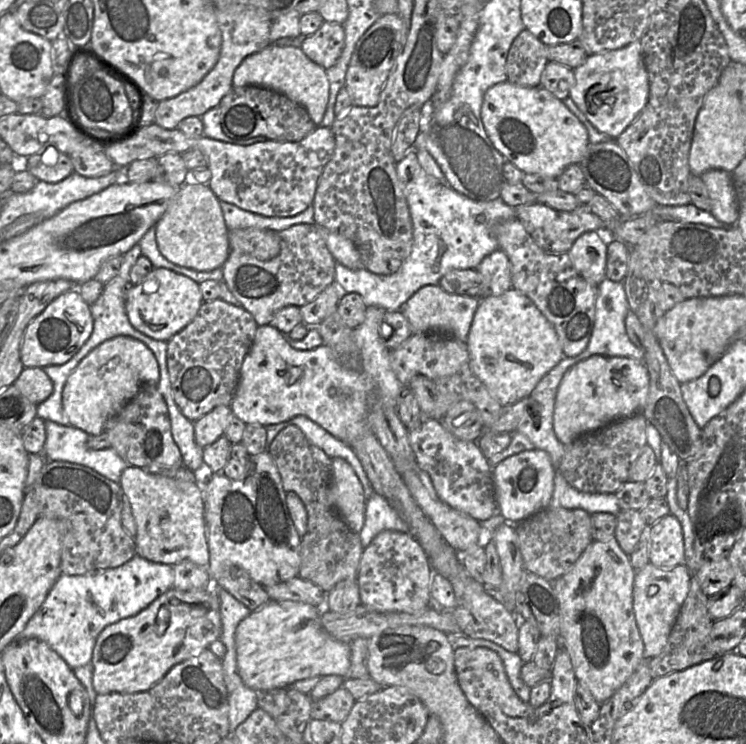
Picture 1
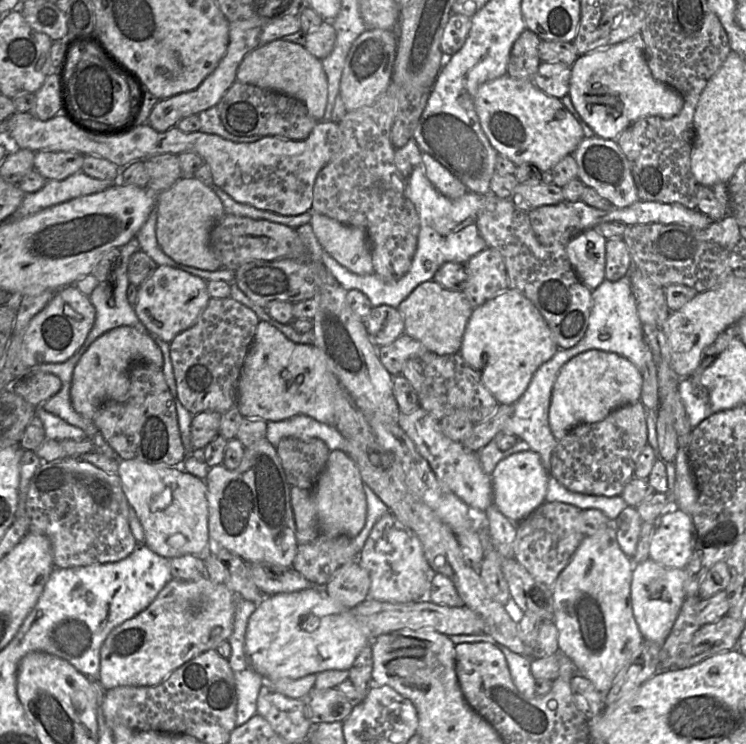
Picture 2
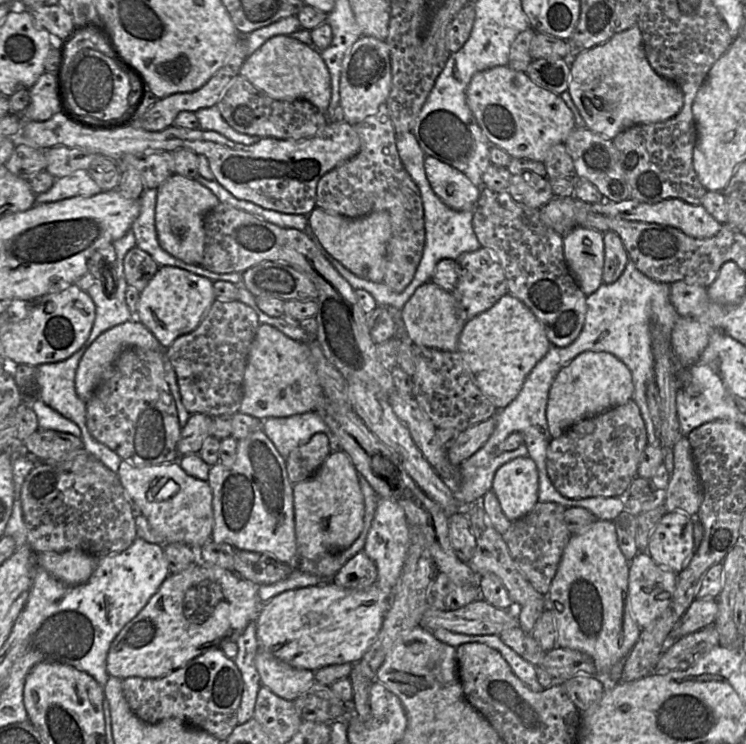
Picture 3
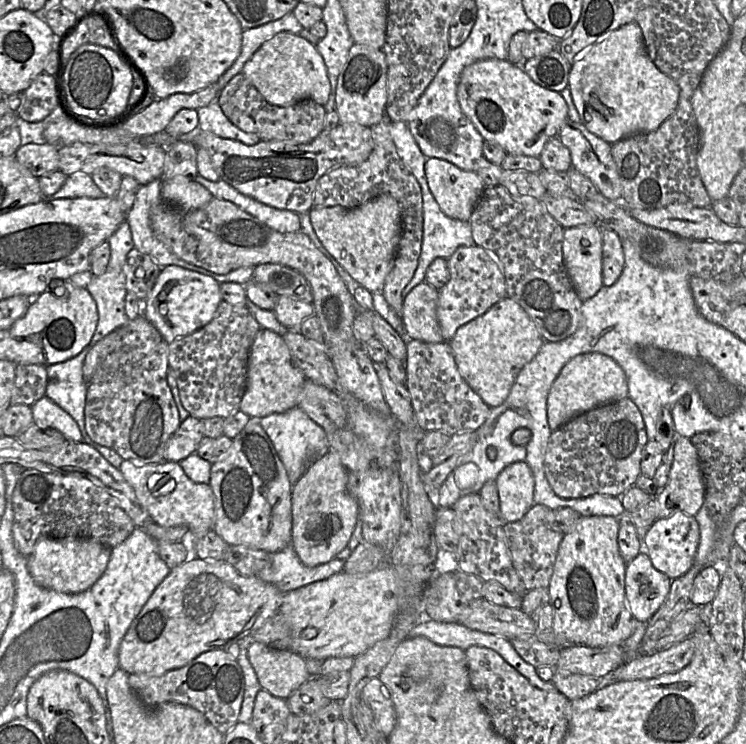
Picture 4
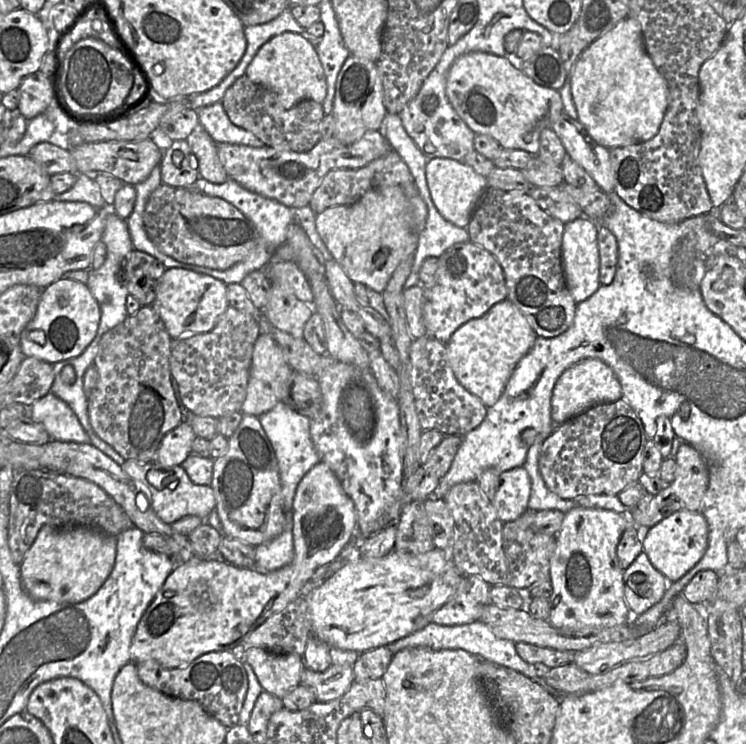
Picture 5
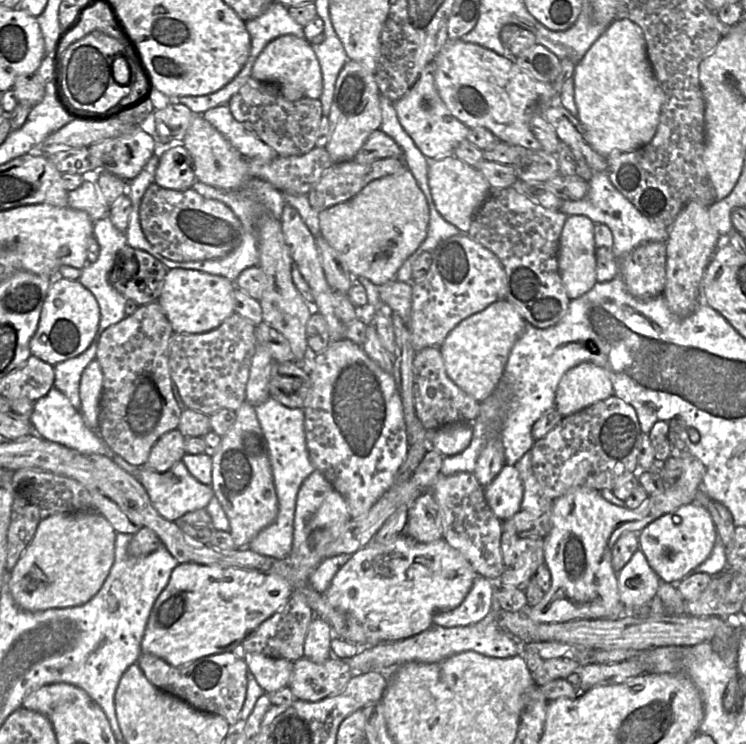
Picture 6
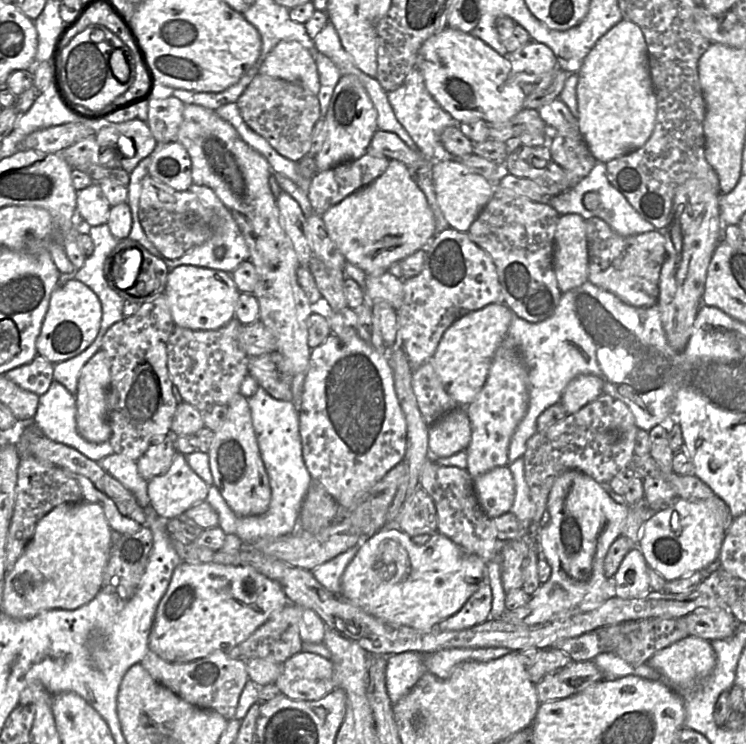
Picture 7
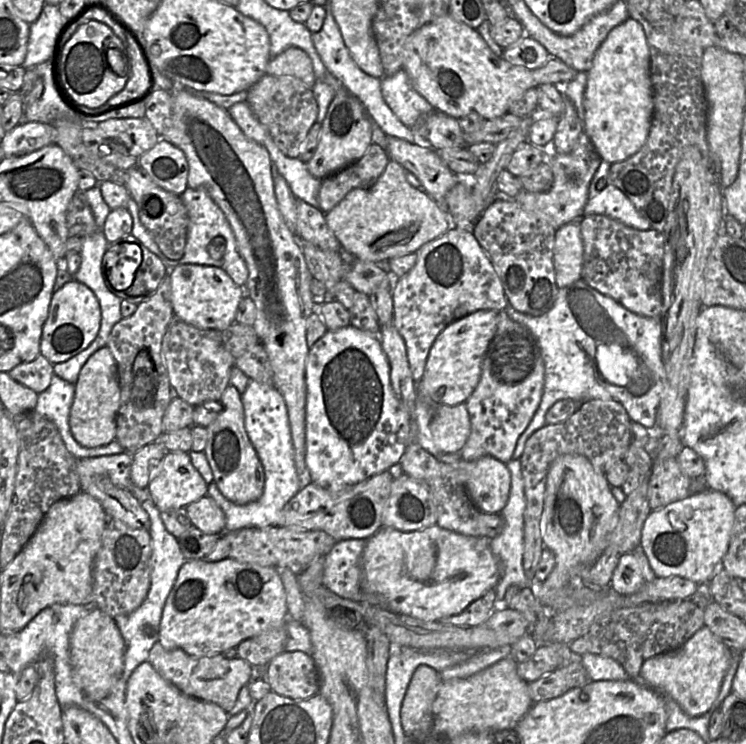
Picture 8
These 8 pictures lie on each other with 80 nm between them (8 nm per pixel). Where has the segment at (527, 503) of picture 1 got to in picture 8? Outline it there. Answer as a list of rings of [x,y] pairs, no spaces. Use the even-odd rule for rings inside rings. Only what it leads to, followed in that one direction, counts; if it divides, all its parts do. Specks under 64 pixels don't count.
[[[483,456],[471,462],[461,459],[458,467],[463,470],[463,481],[474,505],[483,513],[499,514],[508,502],[511,489],[506,464]]]

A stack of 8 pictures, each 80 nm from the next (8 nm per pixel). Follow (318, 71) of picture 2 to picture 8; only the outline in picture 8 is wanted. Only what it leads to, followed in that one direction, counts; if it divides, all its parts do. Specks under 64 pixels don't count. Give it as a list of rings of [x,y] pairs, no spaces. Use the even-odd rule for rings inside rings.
[[[291,46],[278,55],[270,58],[266,74],[275,76],[293,76],[312,88],[316,82],[312,60],[299,47]]]

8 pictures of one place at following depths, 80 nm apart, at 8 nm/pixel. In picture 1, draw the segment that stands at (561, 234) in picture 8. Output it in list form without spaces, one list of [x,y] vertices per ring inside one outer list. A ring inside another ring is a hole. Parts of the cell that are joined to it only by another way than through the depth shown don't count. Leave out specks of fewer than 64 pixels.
[[[591,230],[579,236],[568,252],[575,269],[594,286],[606,277],[608,243],[604,235]]]

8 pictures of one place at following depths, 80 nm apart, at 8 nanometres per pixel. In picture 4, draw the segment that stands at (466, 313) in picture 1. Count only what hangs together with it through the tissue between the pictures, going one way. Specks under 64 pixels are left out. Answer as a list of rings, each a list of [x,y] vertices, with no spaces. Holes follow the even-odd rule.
[[[423,281],[403,299],[403,332],[409,340],[441,343],[444,338],[437,318],[439,290]]]

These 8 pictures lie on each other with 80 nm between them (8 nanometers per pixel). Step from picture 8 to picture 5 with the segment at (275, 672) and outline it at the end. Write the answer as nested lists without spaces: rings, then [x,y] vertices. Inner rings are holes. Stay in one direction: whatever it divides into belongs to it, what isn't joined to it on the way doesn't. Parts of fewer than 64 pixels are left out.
[[[330,665],[324,672],[304,668],[301,683],[310,688],[316,702],[330,702],[343,696],[353,683],[353,667]]]

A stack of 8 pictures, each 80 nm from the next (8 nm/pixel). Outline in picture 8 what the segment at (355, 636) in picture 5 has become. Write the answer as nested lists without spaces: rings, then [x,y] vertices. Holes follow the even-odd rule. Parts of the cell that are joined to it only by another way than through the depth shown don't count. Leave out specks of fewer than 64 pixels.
[[[437,524],[413,532],[381,528],[367,539],[362,555],[364,599],[371,606],[386,608],[424,622],[439,622],[442,618],[460,614],[473,601],[494,589],[499,581],[499,563],[490,549],[491,539],[459,534]]]

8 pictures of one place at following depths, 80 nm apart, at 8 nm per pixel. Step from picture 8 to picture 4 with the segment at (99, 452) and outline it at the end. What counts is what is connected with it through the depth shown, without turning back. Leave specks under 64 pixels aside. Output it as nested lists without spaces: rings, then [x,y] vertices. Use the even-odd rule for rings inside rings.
[[[48,397],[40,398],[31,409],[34,423],[40,428],[53,428],[68,440],[82,442],[83,437],[76,421]]]

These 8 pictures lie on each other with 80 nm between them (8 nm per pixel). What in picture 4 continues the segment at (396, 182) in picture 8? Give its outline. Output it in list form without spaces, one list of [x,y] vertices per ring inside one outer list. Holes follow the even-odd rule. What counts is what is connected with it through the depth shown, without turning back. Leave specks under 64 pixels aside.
[[[381,194],[359,207],[313,207],[311,224],[319,240],[358,285],[382,293],[403,232],[400,206],[389,194]]]

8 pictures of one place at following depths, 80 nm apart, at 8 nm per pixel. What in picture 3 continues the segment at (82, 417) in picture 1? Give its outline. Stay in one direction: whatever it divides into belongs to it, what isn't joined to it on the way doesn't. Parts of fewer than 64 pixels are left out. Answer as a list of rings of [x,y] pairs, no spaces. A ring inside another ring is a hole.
[[[138,319],[114,326],[100,334],[89,345],[79,361],[75,375],[75,390],[78,397],[87,402],[102,380],[109,376],[109,368],[114,363],[120,352],[127,347],[141,347],[163,353],[163,347],[156,337]]]

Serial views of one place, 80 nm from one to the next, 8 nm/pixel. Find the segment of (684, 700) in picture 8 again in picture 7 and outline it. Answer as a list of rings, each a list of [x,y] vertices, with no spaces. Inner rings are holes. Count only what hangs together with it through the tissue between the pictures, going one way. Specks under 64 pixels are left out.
[[[688,636],[654,654],[647,662],[668,682],[668,687],[695,688],[716,664],[711,642]]]

